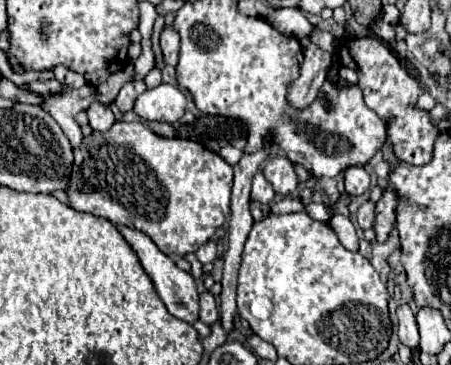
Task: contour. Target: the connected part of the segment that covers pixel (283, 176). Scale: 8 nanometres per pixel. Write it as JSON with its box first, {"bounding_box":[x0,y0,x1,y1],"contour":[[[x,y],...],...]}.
{"bounding_box":[262,157,298,197],"contour":[[[272,157],[268,163],[262,167],[266,181],[274,187],[274,191],[282,197],[294,195],[298,189],[296,173],[292,167],[292,161],[288,157]]]}

